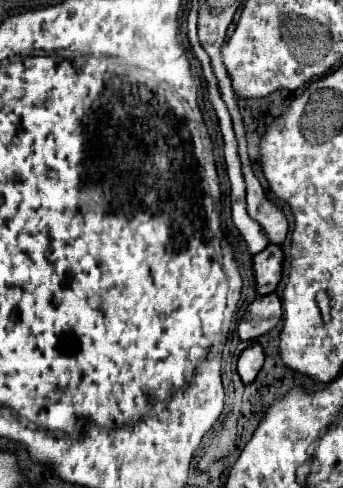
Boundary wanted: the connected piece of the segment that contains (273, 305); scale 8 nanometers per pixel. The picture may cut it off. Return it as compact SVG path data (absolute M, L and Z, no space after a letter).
M275 293L257 297L249 305L245 319L239 323L241 341L253 341L253 339L269 333L281 321L281 315L283 315L281 299Z

